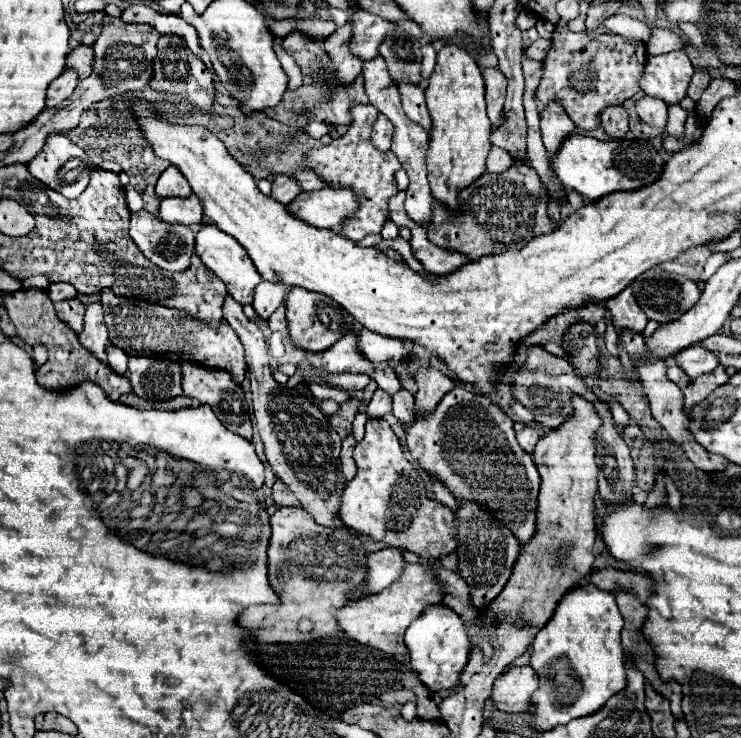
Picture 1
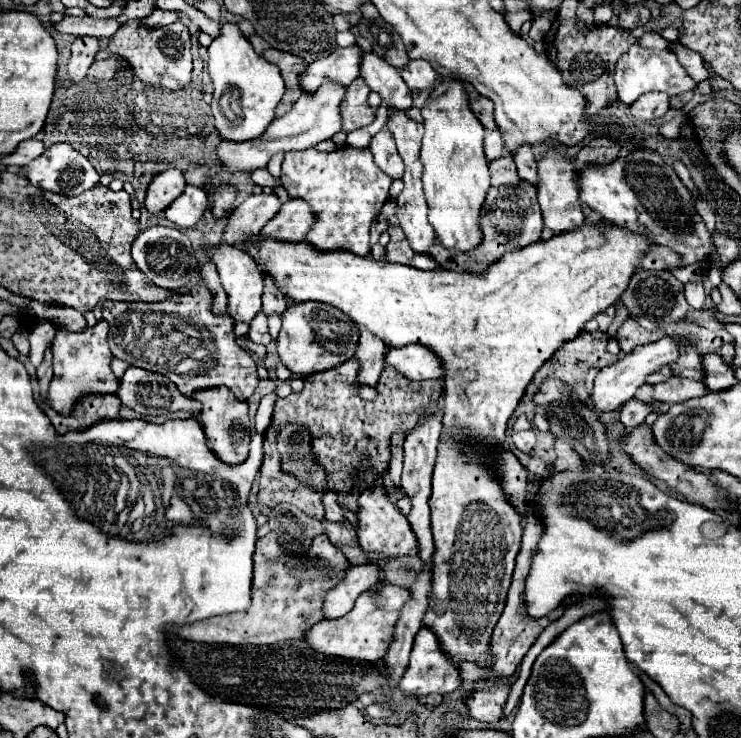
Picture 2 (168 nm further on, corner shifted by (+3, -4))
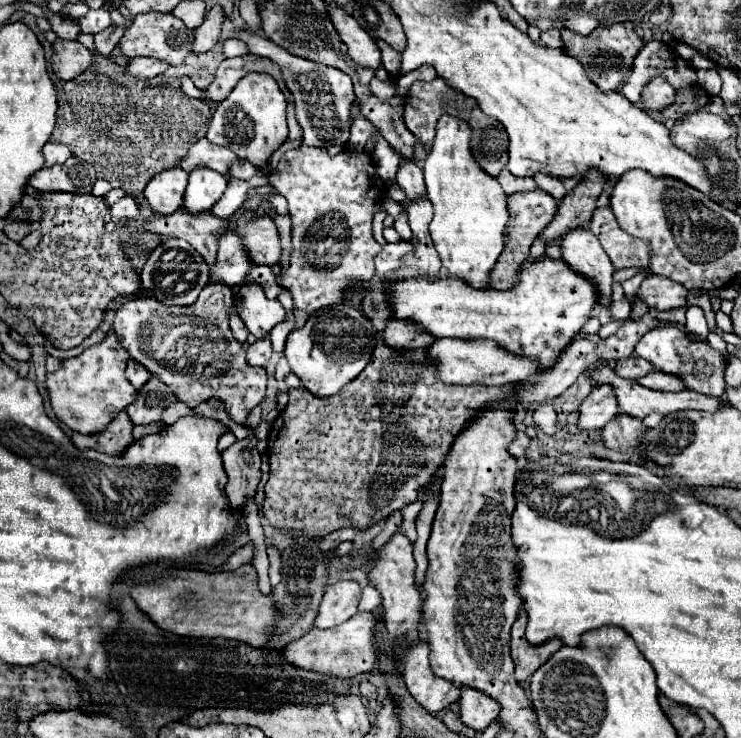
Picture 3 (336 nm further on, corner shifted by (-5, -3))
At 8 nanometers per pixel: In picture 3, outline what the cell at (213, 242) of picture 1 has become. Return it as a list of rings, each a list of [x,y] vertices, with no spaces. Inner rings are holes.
[[[247,283],[239,287],[237,293],[243,295],[243,299],[239,299],[239,315],[243,315],[247,329],[257,339],[265,339],[275,325],[287,321],[287,311],[283,305],[279,301],[267,299],[259,287],[251,287]]]

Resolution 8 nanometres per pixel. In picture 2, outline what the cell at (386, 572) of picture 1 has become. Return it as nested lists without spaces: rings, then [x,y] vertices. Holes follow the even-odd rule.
[[[361,564],[351,566],[343,582],[339,582],[325,596],[325,618],[339,618],[349,612],[357,596],[381,580],[383,572],[377,564]]]

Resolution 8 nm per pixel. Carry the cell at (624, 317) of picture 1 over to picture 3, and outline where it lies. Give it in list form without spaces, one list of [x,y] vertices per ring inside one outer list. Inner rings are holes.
[[[659,327],[641,337],[641,341],[635,347],[635,353],[643,359],[647,359],[655,371],[677,375],[685,389],[703,393],[703,395],[713,395],[713,397],[723,397],[725,393],[725,379],[723,379],[723,369],[725,369],[725,357],[715,351],[707,341],[695,341],[687,337],[685,331],[679,327]]]

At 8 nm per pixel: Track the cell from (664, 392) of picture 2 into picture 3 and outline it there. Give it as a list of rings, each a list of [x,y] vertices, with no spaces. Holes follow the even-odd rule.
[[[651,371],[651,375],[639,377],[637,379],[639,385],[653,389],[653,391],[683,391],[683,383],[679,383],[679,379],[675,379],[675,375],[663,375],[659,371]]]

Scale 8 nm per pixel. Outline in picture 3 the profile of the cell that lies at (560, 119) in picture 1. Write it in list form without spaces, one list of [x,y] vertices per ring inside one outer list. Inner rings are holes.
[[[571,231],[567,239],[561,243],[561,255],[563,261],[577,271],[581,277],[589,279],[599,295],[599,305],[609,307],[611,305],[611,275],[613,275],[613,265],[603,251],[599,239],[591,235],[591,231]]]

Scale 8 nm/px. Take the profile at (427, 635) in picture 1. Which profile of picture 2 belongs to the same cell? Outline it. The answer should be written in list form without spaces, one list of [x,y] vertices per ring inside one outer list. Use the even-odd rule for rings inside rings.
[[[423,626],[415,636],[415,642],[411,648],[411,660],[409,660],[409,666],[401,678],[401,690],[407,696],[423,696],[423,694],[433,694],[433,692],[435,694],[449,694],[449,692],[457,690],[459,684],[461,684],[461,678],[459,678],[457,666],[451,662],[447,652],[443,652],[435,632]]]

